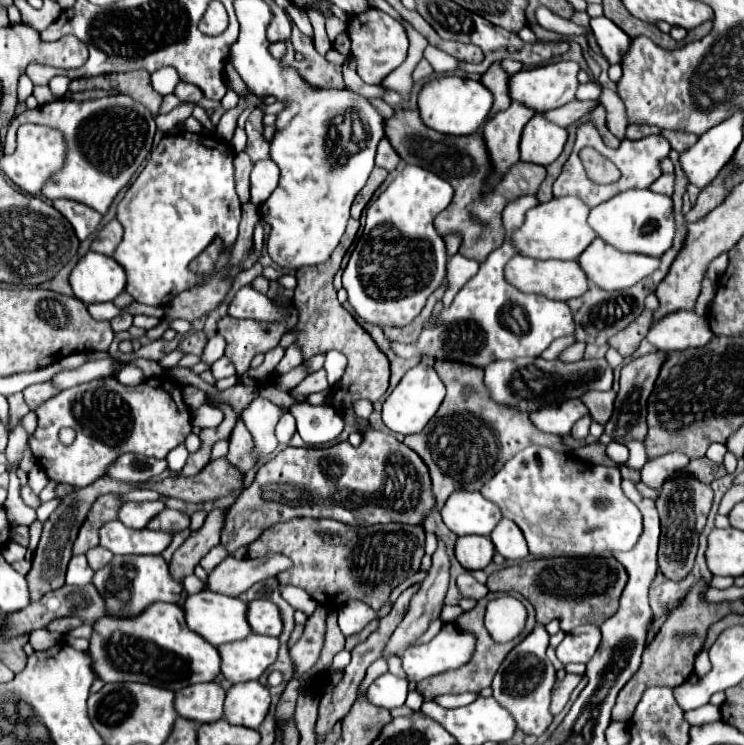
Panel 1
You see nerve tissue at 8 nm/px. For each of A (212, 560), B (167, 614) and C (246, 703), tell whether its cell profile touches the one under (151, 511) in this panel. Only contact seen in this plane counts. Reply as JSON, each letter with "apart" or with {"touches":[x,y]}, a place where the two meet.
{"A":"apart","B":"apart","C":"apart"}

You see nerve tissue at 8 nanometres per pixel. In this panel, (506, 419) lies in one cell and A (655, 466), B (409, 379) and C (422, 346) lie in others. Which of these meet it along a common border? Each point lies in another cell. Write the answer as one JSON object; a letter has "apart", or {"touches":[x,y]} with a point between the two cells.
{"A":"apart","B":{"touches":[440,404]},"C":{"touches":[460,362]}}

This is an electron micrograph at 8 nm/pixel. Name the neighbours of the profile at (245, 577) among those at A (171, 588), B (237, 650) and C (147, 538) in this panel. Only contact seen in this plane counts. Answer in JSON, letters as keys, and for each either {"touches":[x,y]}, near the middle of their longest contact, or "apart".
{"A":"apart","B":"apart","C":"apart"}

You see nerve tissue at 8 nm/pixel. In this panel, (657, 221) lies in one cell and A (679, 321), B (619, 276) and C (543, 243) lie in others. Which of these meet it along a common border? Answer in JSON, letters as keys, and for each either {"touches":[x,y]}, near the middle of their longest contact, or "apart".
{"A":"apart","B":{"touches":[626,251]},"C":{"touches":[590,225]}}

